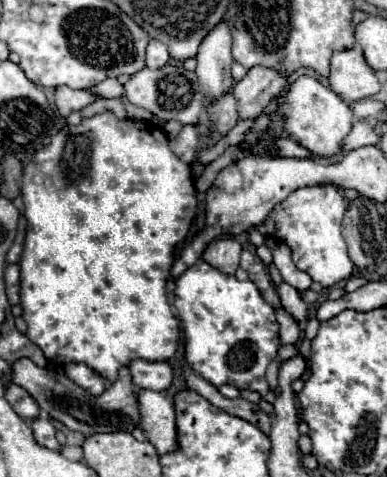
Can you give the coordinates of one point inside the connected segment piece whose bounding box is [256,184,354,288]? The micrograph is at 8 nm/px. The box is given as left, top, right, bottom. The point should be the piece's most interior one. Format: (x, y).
(308, 221)

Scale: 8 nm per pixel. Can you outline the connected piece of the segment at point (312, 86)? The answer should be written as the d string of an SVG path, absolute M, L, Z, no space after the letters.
M300 76L296 82L288 84L288 90L278 98L276 112L284 118L284 130L318 156L340 154L340 142L352 128L352 110L348 104L312 76Z

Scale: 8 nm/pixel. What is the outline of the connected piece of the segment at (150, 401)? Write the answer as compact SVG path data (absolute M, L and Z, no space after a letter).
M138 390L138 412L140 428L144 436L156 446L158 454L176 450L176 424L172 400L152 390Z

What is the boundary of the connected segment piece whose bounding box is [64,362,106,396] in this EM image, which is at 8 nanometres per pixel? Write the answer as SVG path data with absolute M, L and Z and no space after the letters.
M68 362L64 366L64 372L66 376L78 384L80 388L84 388L86 392L90 392L92 396L98 396L104 392L106 384L104 384L104 378L100 374L96 374L92 368L88 368L86 364L78 364L78 362Z

